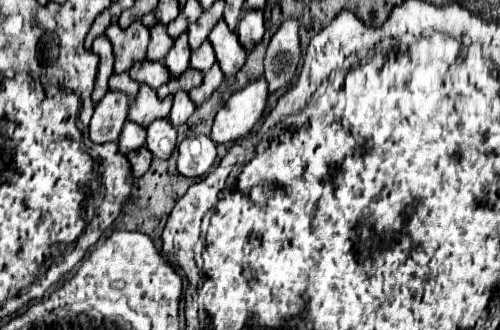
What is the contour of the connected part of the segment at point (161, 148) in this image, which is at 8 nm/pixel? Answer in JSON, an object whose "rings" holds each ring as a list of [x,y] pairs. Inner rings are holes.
{"rings":[[[159,119],[155,123],[151,123],[147,127],[147,139],[145,139],[145,147],[159,159],[169,159],[169,155],[173,153],[177,145],[177,133],[171,127],[171,123],[167,123],[167,119]]]}

